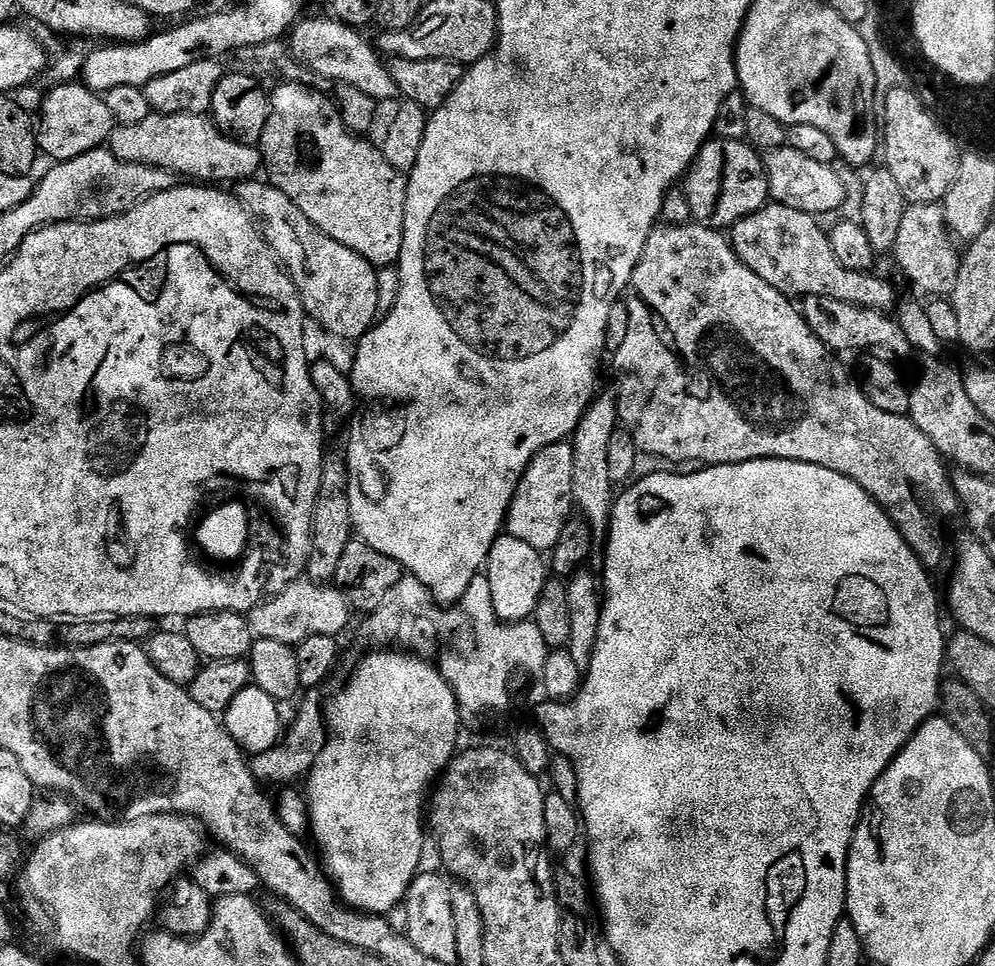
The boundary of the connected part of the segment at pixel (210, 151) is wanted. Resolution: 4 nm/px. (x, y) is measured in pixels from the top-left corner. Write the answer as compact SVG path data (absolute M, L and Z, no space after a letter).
M153 114L135 126L117 124L112 129L106 147L122 162L165 168L181 177L189 176L192 179L189 181L207 182L212 186L228 186L228 183L231 185L233 182L251 180L262 168L259 147L230 138L207 115Z

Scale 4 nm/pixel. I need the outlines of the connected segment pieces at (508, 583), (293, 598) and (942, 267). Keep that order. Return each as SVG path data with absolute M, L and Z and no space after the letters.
M507 534L496 537L486 565L486 575L490 582L490 595L494 598L494 610L500 620L508 624L519 624L521 620L532 618L539 596L543 592L546 575L545 557L534 546L526 546L519 538Z
M301 578L290 582L280 593L264 598L247 613L248 625L253 637L258 640L271 638L273 642L290 645L306 642L314 634L339 637L348 624L350 609L346 598L332 584L315 584L313 580Z
M908 204L902 214L898 229L898 242L894 249L896 264L904 271L904 276L916 288L921 288L932 298L951 297L958 282L958 270L962 259L956 253L957 245L948 231L948 223L940 204Z

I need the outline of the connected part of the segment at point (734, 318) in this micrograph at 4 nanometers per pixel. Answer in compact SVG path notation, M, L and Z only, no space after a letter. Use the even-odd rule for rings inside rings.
M689 222L687 224L666 224L661 223L659 226L653 228L650 238L646 242L646 246L642 250L640 260L634 266L632 271L632 277L628 283L626 289L626 303L628 305L628 313L630 314L630 330L626 334L625 340L622 342L622 346L614 354L614 360L616 360L616 372L620 375L620 396L615 397L616 401L616 415L619 423L632 435L637 449L646 454L654 454L663 458L670 458L676 461L682 461L684 459L697 459L701 461L705 466L711 466L713 464L741 464L747 460L797 460L803 464L817 464L822 466L826 470L834 470L838 474L842 474L846 478L850 478L854 482L858 482L858 486L862 486L862 490L866 490L866 494L870 499L875 500L881 508L887 512L888 517L892 519L892 523L895 524L896 529L902 534L902 538L907 542L914 551L916 551L916 557L920 559L924 567L929 570L935 570L940 568L944 564L944 555L949 555L950 544L944 541L944 527L951 522L955 516L961 511L960 499L956 497L956 491L952 485L952 476L950 471L948 472L949 465L946 463L943 456L934 446L934 442L930 442L930 438L926 438L926 434L922 434L922 430L918 430L918 426L914 426L914 422L908 416L899 416L898 414L886 414L886 410L878 410L872 405L864 393L860 391L859 383L848 381L848 372L842 365L836 364L837 357L825 346L822 341L819 340L810 330L810 326L804 320L803 311L799 307L796 308L789 297L783 296L778 290L774 290L774 286L770 286L766 282L762 282L762 278L758 278L758 274L754 274L754 270L750 270L750 266L746 266L738 258L738 254L731 246L729 237L725 235L723 231L707 228L701 224L695 222Z

